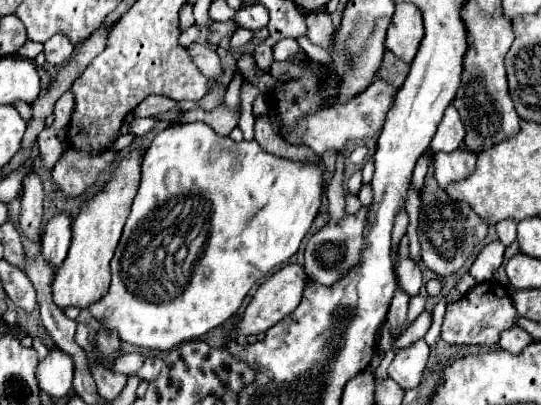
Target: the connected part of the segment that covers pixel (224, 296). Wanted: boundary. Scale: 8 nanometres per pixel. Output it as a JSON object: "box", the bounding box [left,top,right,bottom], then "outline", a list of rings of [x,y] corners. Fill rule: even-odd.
{"box":[90,124,324,350],"outline":[[[174,124],[162,132],[158,132],[152,140],[152,144],[148,146],[146,154],[144,154],[144,160],[142,160],[142,178],[140,178],[140,186],[138,186],[138,192],[136,192],[136,198],[132,202],[132,212],[126,220],[126,226],[124,226],[124,232],[122,232],[122,238],[118,242],[118,248],[114,252],[114,258],[110,262],[110,268],[112,268],[112,282],[110,282],[110,290],[108,294],[98,300],[96,304],[92,304],[90,312],[92,316],[108,330],[108,332],[116,332],[118,338],[122,342],[128,342],[128,344],[134,344],[134,346],[144,346],[144,348],[152,348],[152,350],[170,350],[170,348],[176,348],[180,346],[182,342],[188,342],[188,340],[194,340],[202,334],[206,334],[208,330],[220,326],[222,322],[226,322],[240,306],[242,306],[242,300],[244,296],[250,292],[250,288],[262,280],[274,266],[280,266],[284,264],[300,246],[302,238],[306,236],[306,232],[310,230],[312,226],[312,220],[314,216],[318,214],[318,208],[320,208],[320,196],[322,196],[322,176],[324,176],[324,166],[322,164],[316,164],[316,166],[310,166],[310,164],[296,164],[296,162],[290,162],[290,160],[284,160],[284,158],[278,158],[274,154],[268,154],[260,148],[260,144],[256,140],[252,142],[234,142],[230,138],[220,138],[212,132],[212,128],[208,128],[206,124]],[[196,198],[202,198],[202,200],[208,200],[210,202],[210,224],[208,224],[208,208],[204,208],[204,204],[200,204],[200,200]],[[202,232],[202,236],[208,236],[206,238],[206,244],[202,248],[202,254],[196,262],[196,268],[194,268],[194,274],[188,274],[188,270],[184,272],[182,268],[182,254],[186,258],[186,252],[188,252],[188,244]],[[176,274],[176,280],[180,282],[180,290],[182,294],[176,296],[176,280],[172,280],[172,298],[166,300],[166,284],[170,278],[174,278]]]}

